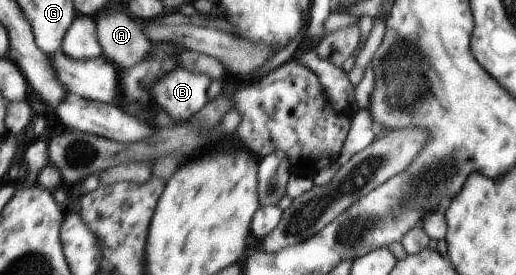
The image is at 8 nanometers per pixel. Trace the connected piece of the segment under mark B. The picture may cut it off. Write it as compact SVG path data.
M178 67L166 73L152 89L152 97L160 103L172 119L185 122L193 118L208 102L206 91L212 79L202 73L194 73Z

